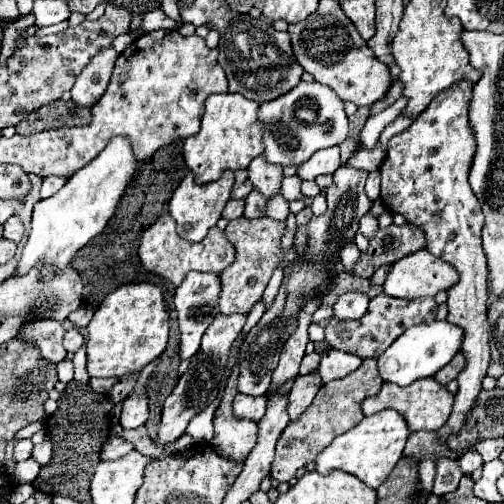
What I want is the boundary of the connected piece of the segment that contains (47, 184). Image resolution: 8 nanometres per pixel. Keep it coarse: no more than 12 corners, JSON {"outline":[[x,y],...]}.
{"outline":[[60,176],[44,178],[40,198],[50,198],[58,192],[66,178]]}

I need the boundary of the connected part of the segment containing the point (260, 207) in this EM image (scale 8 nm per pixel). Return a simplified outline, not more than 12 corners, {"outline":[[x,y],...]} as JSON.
{"outline":[[252,190],[246,198],[244,216],[266,216],[266,198]]}

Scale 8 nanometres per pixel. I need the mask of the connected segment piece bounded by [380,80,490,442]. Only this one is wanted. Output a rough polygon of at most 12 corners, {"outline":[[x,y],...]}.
{"outline":[[464,80],[390,140],[382,204],[454,266],[446,322],[466,366],[440,442],[490,364],[484,216]]}

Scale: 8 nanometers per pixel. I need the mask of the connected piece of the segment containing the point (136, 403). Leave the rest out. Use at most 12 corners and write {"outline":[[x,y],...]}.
{"outline":[[148,384],[122,402],[120,424],[138,428],[148,420]]}

